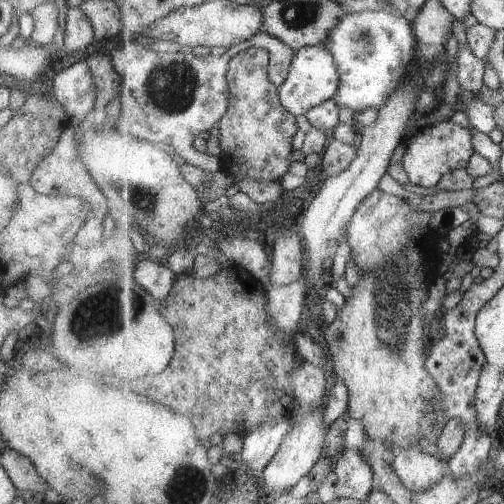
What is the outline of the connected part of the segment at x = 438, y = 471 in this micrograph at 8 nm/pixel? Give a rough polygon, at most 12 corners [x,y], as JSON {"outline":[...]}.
{"outline":[[420,446],[395,453],[392,467],[414,493],[441,483],[450,462]]}

